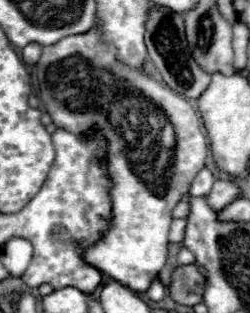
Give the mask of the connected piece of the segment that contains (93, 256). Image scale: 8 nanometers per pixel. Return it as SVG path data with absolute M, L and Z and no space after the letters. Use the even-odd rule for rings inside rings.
M96 27L84 35L70 35L56 45L42 47L36 77L40 81L40 99L56 127L70 133L82 133L96 127L108 141L108 169L110 177L114 179L112 229L96 245L84 249L84 259L122 285L128 285L134 291L148 291L150 281L160 273L168 257L172 209L188 195L196 173L204 167L208 157L208 139L202 131L202 121L196 107L186 97L180 97L176 91L156 83L150 75L118 63L116 47L102 43ZM166 125L172 125L174 129L172 145L160 143Z

